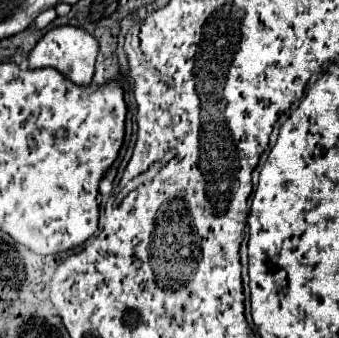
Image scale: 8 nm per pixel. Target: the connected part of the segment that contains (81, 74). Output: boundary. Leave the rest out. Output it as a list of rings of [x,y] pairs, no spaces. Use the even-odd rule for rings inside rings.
[[[64,24],[64,26],[56,26],[48,30],[42,36],[42,40],[38,40],[36,48],[32,48],[32,52],[28,54],[28,62],[30,62],[30,68],[48,68],[50,66],[58,70],[60,74],[64,74],[70,82],[78,86],[88,86],[94,76],[96,54],[98,54],[98,42],[94,40],[94,36],[90,36],[84,28]]]

